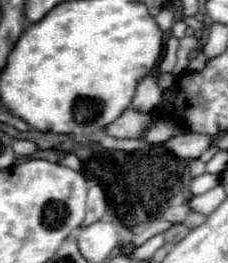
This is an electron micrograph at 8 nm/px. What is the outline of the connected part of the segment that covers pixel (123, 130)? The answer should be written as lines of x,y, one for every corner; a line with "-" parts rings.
126,109
108,129
106,133
118,139
138,139
144,135
146,127
150,123
150,113
138,113
132,109

